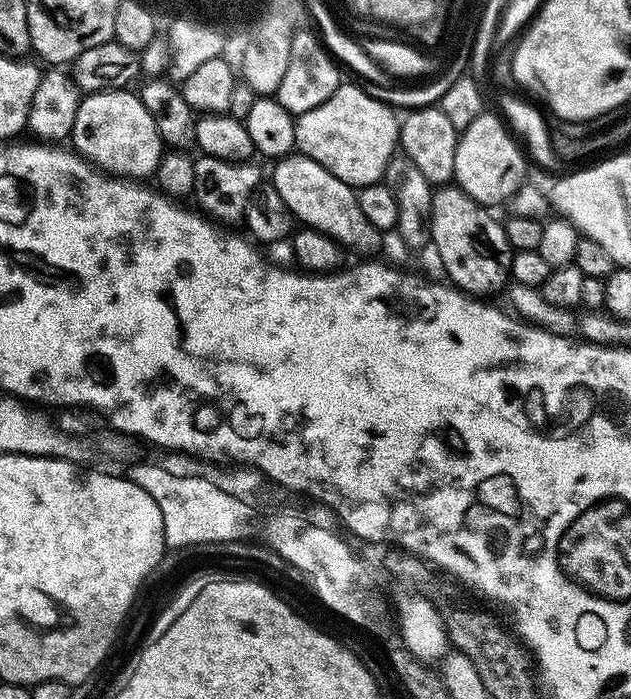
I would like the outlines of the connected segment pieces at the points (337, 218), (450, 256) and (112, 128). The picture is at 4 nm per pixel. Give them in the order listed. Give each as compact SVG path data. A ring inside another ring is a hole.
M289 154L277 159L275 164L276 169L270 177L271 186L278 190L278 194L282 194L282 202L286 202L293 217L301 225L324 232L337 240L340 247L349 253L372 252L379 246L382 234L377 228L370 226L370 222L366 222L366 214L362 214L356 192L349 184L334 178L330 170L318 166L318 162L308 156Z
M440 186L433 191L431 247L436 247L447 279L460 291L477 298L503 293L512 270L514 250L506 238L503 223L488 212L491 211L485 205L470 198L458 186Z
M132 90L85 95L78 106L78 118L74 118L70 144L93 168L117 178L136 178L139 172L148 178L155 177L162 155L154 118L150 118L139 95Z

